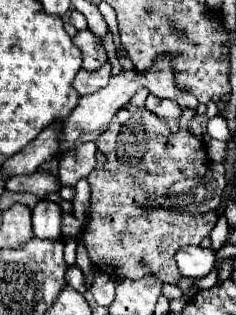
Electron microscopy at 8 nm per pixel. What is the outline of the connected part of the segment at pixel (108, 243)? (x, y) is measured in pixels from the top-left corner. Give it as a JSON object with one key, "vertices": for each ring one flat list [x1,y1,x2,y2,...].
{"vertices":[[126,104,124,108,120,108,116,112,116,116,112,118,106,132,102,132,96,140,98,150,102,150,108,156,108,164,106,164,106,168,94,168,88,176,92,196,90,196,90,214,84,222,82,232,84,232,84,244,88,248,90,260,98,266,98,270,110,274,116,280,122,280,122,278,138,280,144,274,152,272,152,274,160,276,162,282,176,284,180,274,178,274,178,266,174,266,174,254,182,246,188,246,188,244,198,246,202,242,202,238,210,236,210,230,214,228,214,224,218,220,216,212,204,212,200,216,192,216,188,212,174,210,174,208,172,210,170,208,144,208,144,202,164,198,172,184,176,184,184,178,202,178,206,174,208,164,210,164,206,146,198,136,194,136,190,132,190,122,194,120,194,116,196,116,196,110,184,108,178,118,180,130,176,134,172,134,168,130,166,120,162,120,148,108,136,108,132,104]]}

